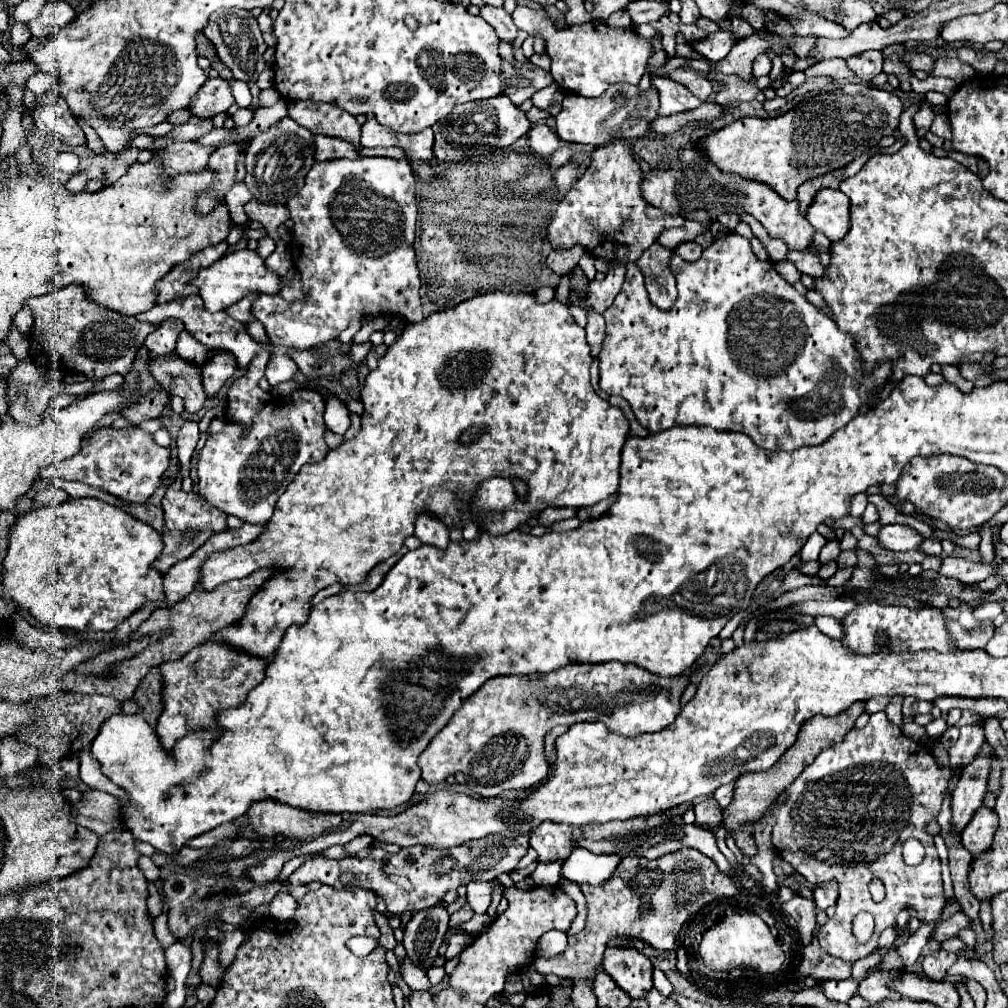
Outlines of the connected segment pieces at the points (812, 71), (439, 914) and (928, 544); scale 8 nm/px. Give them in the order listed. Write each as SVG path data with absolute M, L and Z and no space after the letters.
M840 58L826 60L826 62L818 62L818 64L810 66L810 68L806 68L804 74L806 74L806 76L828 76L828 78L832 78L832 80L844 80L844 78L854 76L854 74L848 70L846 62L840 60Z
M444 906L428 908L410 918L404 928L402 944L408 958L414 964L420 964L426 972L434 966L438 958L438 948L442 946L444 934L448 932L448 912Z
M926 538L926 540L920 544L918 550L924 552L924 554L930 554L930 556L940 556L940 554L942 554L940 542L938 542L938 540L932 540L932 538Z

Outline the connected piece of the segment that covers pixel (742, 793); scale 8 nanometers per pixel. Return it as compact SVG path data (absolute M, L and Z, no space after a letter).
M864 702L852 704L852 708L844 710L838 716L812 716L800 730L798 740L794 742L794 746L790 750L784 752L784 756L768 770L768 772L748 772L744 776L740 776L736 780L736 794L732 798L732 804L728 804L728 808L722 810L722 826L732 832L742 824L752 824L756 820L760 820L764 816L764 812L770 808L770 804L800 776L800 772L828 746L834 746L838 742L842 742L842 738L846 736L848 730L854 728L856 718L862 714L862 706Z

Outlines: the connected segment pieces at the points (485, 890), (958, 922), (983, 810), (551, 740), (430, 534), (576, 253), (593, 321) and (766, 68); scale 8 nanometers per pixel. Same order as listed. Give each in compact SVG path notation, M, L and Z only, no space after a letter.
M490 880L490 882L472 882L468 884L468 904L472 906L472 910L476 914L484 914L487 911L490 902L492 902L492 892L494 886L500 884L498 880Z
M956 912L956 916L950 916L944 924L940 924L940 928L936 928L936 932L932 932L932 940L940 940L940 942L948 940L956 936L962 928L968 928L968 926L970 926L970 920L964 914Z
M980 806L976 810L976 816L970 820L968 828L962 832L962 844L972 852L974 856L988 852L994 840L994 832L998 828L998 816L994 810L988 810L986 806Z
M556 726L546 734L546 758L552 762L556 758L556 738L562 736L568 730L568 726Z
M422 514L418 516L416 520L416 538L422 540L422 544L430 544L430 546L436 546L440 550L444 550L450 542L448 538L448 528L444 528L444 524L428 514Z
M574 246L570 250L562 250L562 252L552 252L548 258L546 258L546 264L550 266L550 270L558 276L566 276L568 272L574 272L576 266L578 266L578 260L580 256L584 254L584 248L582 246Z
M588 312L586 338L588 338L588 344L590 344L590 352L592 352L592 358L596 358L596 356L600 354L600 348L602 348L602 340L604 340L604 318L602 318L602 314L596 314L596 312Z
M760 54L756 60L754 60L754 76L760 78L760 76L768 76L770 74L770 58L766 54Z

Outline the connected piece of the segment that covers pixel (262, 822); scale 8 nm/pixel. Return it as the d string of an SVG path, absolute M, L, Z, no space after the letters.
M274 800L252 804L248 818L252 830L260 836L286 834L300 840L306 840L308 836L316 838L326 830L334 830L342 822L340 814L314 814L298 808L288 808L286 804Z

